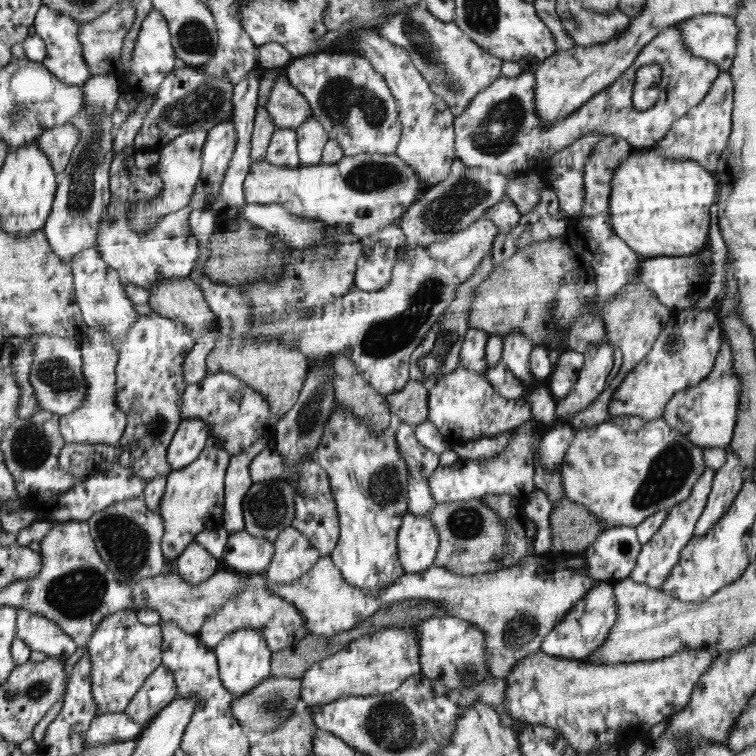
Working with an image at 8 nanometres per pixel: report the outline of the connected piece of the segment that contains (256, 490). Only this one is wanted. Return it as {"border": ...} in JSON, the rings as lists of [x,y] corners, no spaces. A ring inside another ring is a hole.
{"border":[[[288,479],[253,484],[242,505],[245,530],[274,541],[295,518],[295,486]]]}

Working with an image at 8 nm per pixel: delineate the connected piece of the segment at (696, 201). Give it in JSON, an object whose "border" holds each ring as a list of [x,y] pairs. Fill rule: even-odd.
{"border":[[[654,148],[636,149],[615,168],[608,201],[610,222],[615,233],[641,258],[685,257],[699,253],[709,244],[710,206],[717,196],[713,173],[691,160],[674,160],[659,155]]]}

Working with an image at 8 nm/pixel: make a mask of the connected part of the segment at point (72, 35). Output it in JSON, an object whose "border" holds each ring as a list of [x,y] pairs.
{"border":[[[43,4],[35,14],[35,21],[32,25],[35,34],[42,38],[46,45],[46,56],[41,63],[64,83],[82,87],[92,74],[86,59],[83,57],[83,47],[80,46],[79,28],[81,23],[71,16],[63,15]]]}

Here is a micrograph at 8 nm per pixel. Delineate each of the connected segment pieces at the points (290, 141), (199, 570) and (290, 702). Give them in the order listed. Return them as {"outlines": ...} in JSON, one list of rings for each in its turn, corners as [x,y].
{"outlines":[[[[277,128],[271,138],[265,159],[276,166],[296,168],[301,164],[298,135],[291,128]]],[[[195,540],[183,550],[180,557],[176,557],[177,574],[187,583],[199,585],[214,577],[218,560],[211,551],[200,546]]],[[[270,676],[256,688],[244,693],[240,698],[233,698],[231,713],[238,718],[240,726],[246,726],[254,734],[268,734],[281,727],[299,708],[302,703],[303,678]]]]}

